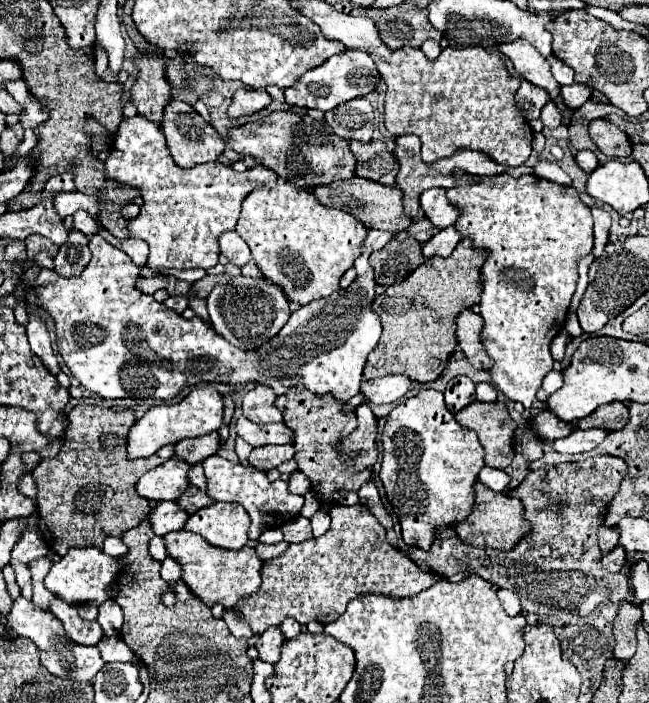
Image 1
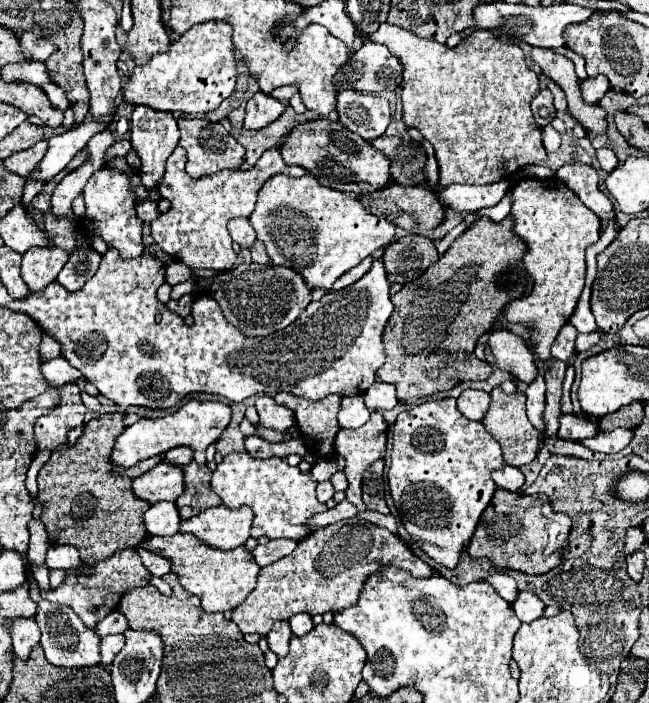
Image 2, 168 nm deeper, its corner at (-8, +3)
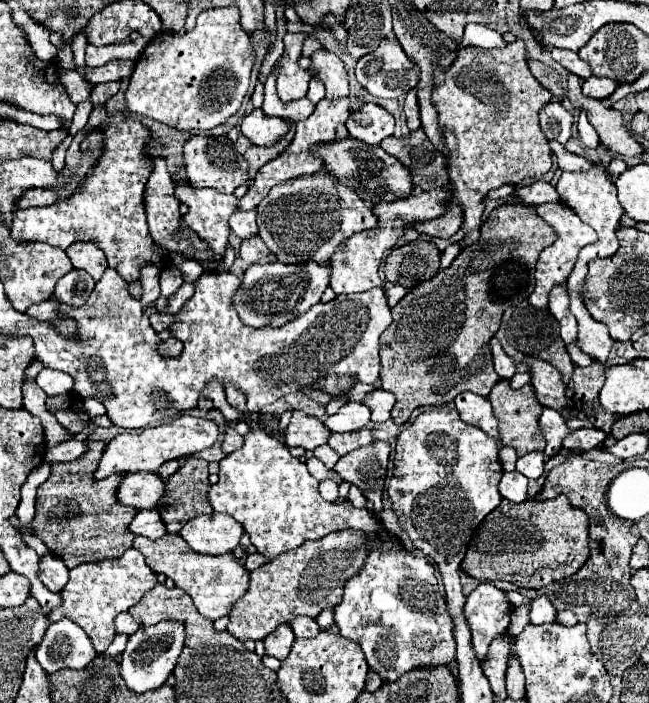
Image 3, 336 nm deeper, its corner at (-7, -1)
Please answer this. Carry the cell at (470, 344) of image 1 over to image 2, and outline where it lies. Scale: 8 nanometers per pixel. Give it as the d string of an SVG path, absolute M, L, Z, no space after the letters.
M493 329L489 333L489 349L497 365L503 371L509 371L515 379L523 381L525 385L529 385L529 381L537 377L537 365L521 337L515 337L505 329Z

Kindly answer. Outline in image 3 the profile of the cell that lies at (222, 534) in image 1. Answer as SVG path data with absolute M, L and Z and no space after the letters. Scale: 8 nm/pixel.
M222 513L196 515L180 531L184 541L196 553L204 555L222 555L234 551L240 543L242 533L242 525Z

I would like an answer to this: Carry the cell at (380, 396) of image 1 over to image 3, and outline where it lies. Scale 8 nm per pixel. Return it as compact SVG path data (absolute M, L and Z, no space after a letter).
M374 389L374 391L370 391L364 397L362 403L366 407L370 407L372 421L374 423L380 423L380 421L390 419L390 411L392 411L392 405L394 405L394 397L392 397L392 393L388 393L384 389Z

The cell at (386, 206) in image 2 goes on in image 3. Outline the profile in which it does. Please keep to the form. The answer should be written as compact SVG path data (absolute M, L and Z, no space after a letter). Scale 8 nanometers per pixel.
M446 205L446 211L436 217L436 219L430 219L430 221L416 221L412 227L418 231L418 233L426 233L426 235L432 235L432 237L440 237L440 239L450 239L458 227L462 223L462 217L460 217L460 205Z

